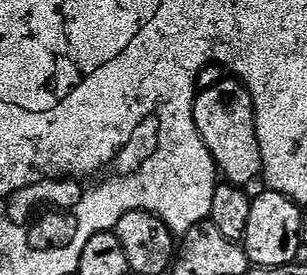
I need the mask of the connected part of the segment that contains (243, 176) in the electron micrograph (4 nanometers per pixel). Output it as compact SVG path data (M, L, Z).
M225 78L211 89L199 91L194 97L194 121L200 138L204 138L204 146L208 146L212 154L214 165L229 183L250 186L254 179L262 176L262 141L258 138L256 105L252 102L250 92L242 85L241 79Z

